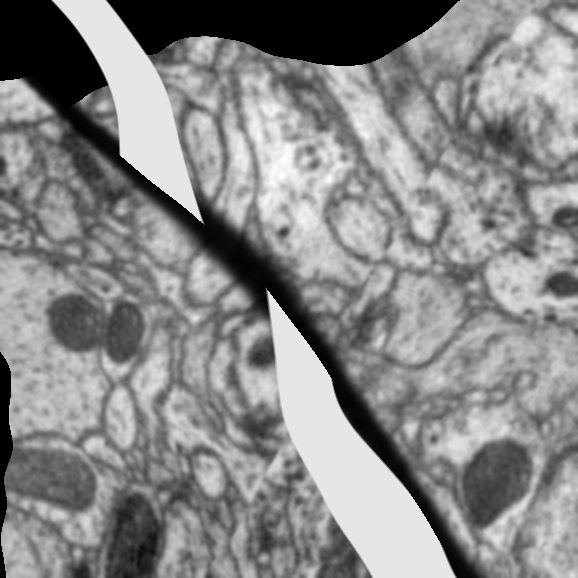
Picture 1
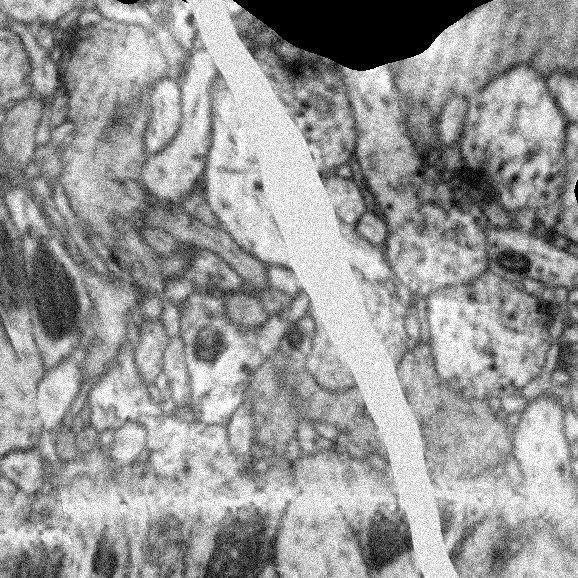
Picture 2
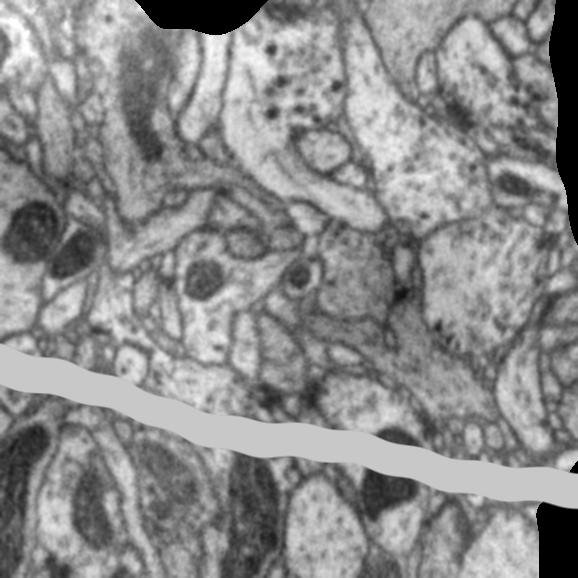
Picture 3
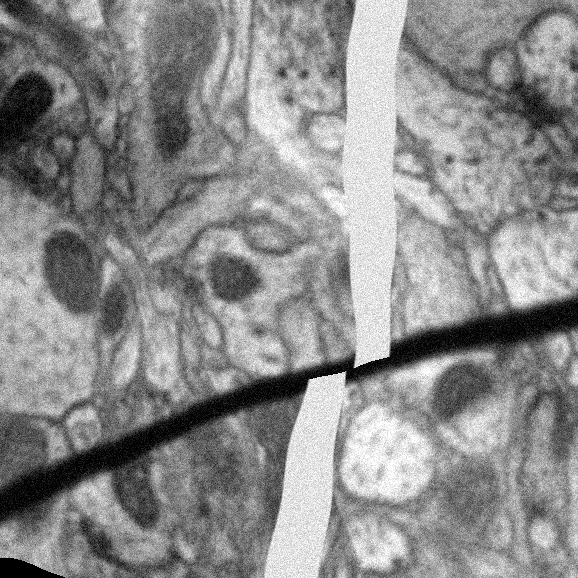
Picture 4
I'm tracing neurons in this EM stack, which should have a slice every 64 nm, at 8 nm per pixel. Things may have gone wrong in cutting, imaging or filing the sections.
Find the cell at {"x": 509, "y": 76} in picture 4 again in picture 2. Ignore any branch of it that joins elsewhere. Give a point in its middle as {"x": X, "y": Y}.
{"x": 451, "y": 122}

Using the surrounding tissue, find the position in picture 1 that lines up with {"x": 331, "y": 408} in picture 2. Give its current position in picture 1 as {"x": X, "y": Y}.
{"x": 420, "y": 384}

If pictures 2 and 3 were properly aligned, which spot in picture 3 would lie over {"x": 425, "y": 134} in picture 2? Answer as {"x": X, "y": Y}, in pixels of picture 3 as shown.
{"x": 405, "y": 81}

